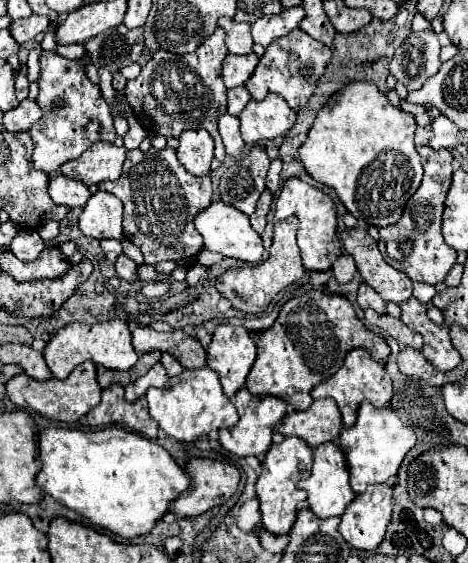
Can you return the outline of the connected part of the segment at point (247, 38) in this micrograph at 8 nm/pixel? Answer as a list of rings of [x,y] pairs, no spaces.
[[[219,18],[217,24],[225,30],[225,44],[231,54],[247,54],[253,48],[253,40],[249,34],[251,24],[235,22],[231,18]]]

